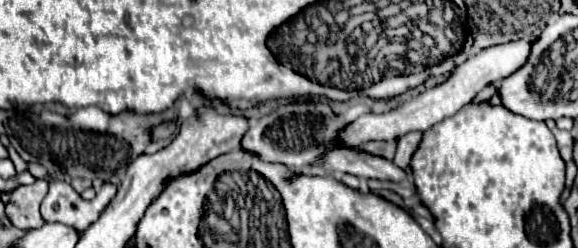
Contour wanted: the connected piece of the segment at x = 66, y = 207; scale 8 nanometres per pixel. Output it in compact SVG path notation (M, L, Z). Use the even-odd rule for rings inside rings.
M30 163L30 173L38 179L48 179L50 191L42 201L40 213L44 221L58 221L70 227L76 227L78 231L86 231L92 223L98 221L102 211L108 207L110 199L116 195L116 185L104 183L102 189L96 193L92 201L84 201L68 183L50 179L42 167Z

